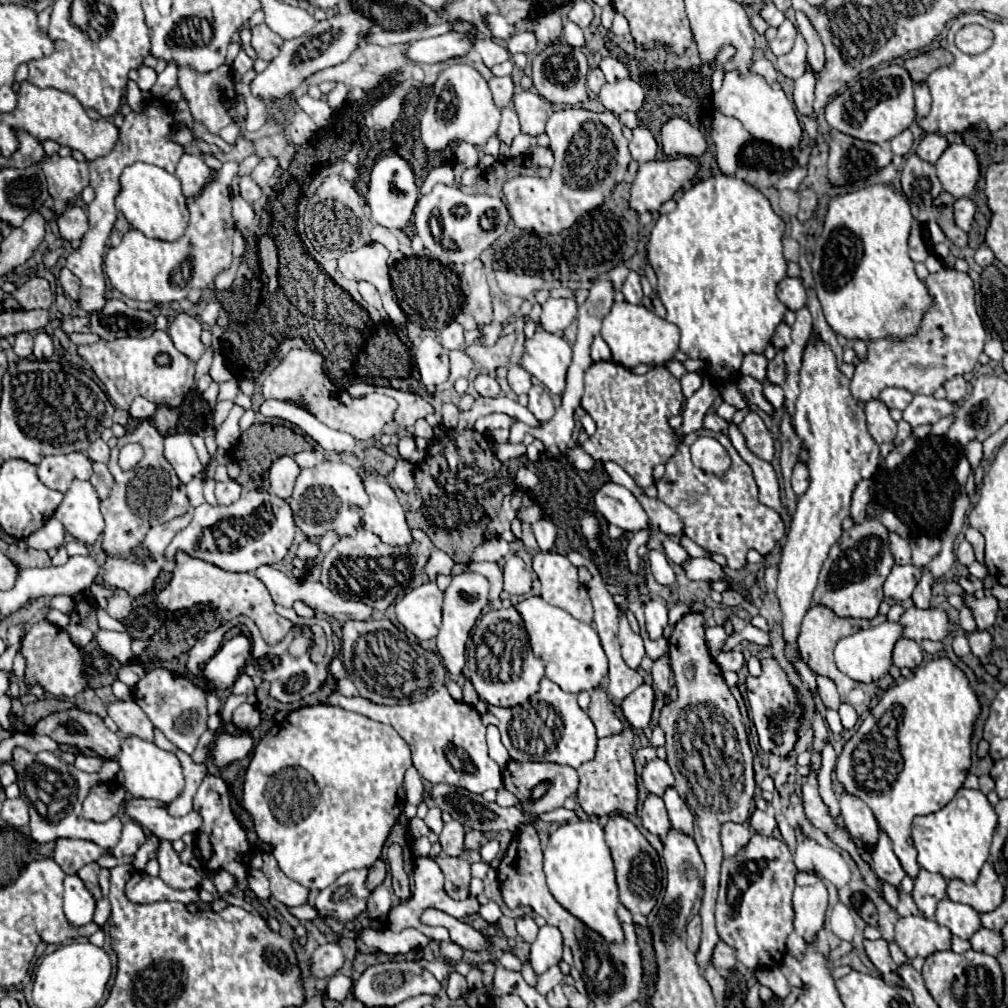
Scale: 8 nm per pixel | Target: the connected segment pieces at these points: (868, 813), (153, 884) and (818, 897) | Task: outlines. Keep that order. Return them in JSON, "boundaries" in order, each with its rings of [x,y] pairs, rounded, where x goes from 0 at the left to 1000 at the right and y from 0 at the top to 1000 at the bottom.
{"boundaries":[[[[834,785],[834,809],[838,813],[838,820],[846,830],[852,830],[860,840],[866,840],[870,836],[870,813],[866,805],[850,791],[840,785]]],[[[136,864],[124,880],[124,888],[130,896],[154,896],[154,894],[178,894],[178,896],[195,896],[197,884],[195,882],[174,882],[162,876],[158,870],[150,870],[142,864]]],[[[793,864],[789,868],[787,884],[787,924],[781,930],[781,945],[795,949],[799,934],[807,934],[816,920],[820,904],[820,880],[809,866]]]]}

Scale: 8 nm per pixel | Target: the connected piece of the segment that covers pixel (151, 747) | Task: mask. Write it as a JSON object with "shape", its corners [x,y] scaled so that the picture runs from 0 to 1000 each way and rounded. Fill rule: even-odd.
{"shape":[[[128,729],[118,747],[118,761],[124,769],[124,783],[132,791],[142,791],[142,793],[156,793],[170,797],[182,783],[182,767],[180,767],[180,757],[174,747],[158,743],[152,735]]]}

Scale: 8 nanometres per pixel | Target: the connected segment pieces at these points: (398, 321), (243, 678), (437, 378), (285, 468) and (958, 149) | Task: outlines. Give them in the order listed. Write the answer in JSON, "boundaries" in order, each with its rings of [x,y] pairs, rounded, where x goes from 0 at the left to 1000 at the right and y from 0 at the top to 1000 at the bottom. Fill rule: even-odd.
{"boundaries":[[[[366,241],[356,245],[354,249],[346,249],[336,255],[336,267],[344,277],[350,279],[364,279],[374,285],[378,299],[384,313],[390,316],[392,322],[404,322],[402,311],[394,303],[394,295],[388,284],[386,275],[386,249],[378,241]]],[[[239,668],[239,670],[235,672],[235,676],[233,676],[233,680],[229,682],[229,688],[231,688],[231,689],[247,689],[247,688],[251,688],[251,686],[253,686],[251,676],[249,676],[249,672],[243,670],[243,668]]],[[[422,334],[414,342],[412,362],[414,362],[414,368],[418,372],[420,382],[426,386],[428,391],[433,388],[436,380],[443,378],[443,374],[445,374],[445,350],[430,334]]],[[[277,453],[275,457],[271,457],[271,461],[267,465],[269,489],[287,497],[295,471],[297,471],[297,461],[293,459],[291,453]]],[[[941,144],[928,162],[930,176],[939,191],[945,195],[961,195],[971,178],[971,160],[959,144]]]]}

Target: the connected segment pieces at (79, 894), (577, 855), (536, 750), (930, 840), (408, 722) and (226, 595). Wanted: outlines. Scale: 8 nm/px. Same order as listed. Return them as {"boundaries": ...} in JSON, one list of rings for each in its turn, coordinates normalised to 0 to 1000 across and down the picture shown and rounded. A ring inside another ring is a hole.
{"boundaries":[[[[66,868],[64,870],[64,890],[63,890],[63,904],[70,918],[86,918],[92,914],[96,894],[84,880],[78,868]]],[[[572,814],[555,820],[547,826],[543,842],[539,844],[539,864],[547,888],[578,918],[594,926],[604,936],[618,936],[618,920],[610,906],[614,900],[614,882],[610,876],[610,862],[598,822],[592,814]]],[[[543,672],[537,676],[537,684],[521,699],[513,701],[489,701],[475,693],[471,697],[473,705],[489,707],[495,713],[497,735],[503,741],[507,753],[513,755],[547,755],[555,759],[574,761],[590,751],[592,729],[584,709],[572,699],[570,689],[561,688],[555,680]]],[[[951,783],[943,797],[924,809],[906,813],[906,836],[912,846],[910,854],[920,864],[930,864],[938,872],[953,872],[965,876],[973,858],[981,850],[985,822],[989,820],[989,807],[973,785]]],[[[438,682],[426,693],[408,699],[374,699],[360,691],[344,693],[336,688],[328,688],[322,697],[388,719],[406,739],[410,747],[410,759],[416,765],[416,769],[428,775],[430,779],[434,777],[453,779],[473,789],[479,787],[481,783],[491,783],[491,785],[499,783],[497,761],[483,749],[481,719],[477,717],[475,707],[463,697],[453,697],[445,689],[443,682]]],[[[184,549],[176,551],[176,561],[172,564],[170,580],[164,582],[156,590],[156,596],[160,602],[164,602],[168,606],[191,602],[197,598],[207,598],[215,604],[215,612],[221,618],[225,618],[227,614],[231,614],[235,610],[243,610],[253,616],[259,630],[269,640],[277,638],[289,624],[289,616],[285,616],[273,608],[273,598],[267,592],[267,586],[251,568],[227,568],[213,561],[207,561],[205,557],[195,557],[193,553],[184,553]]]]}

